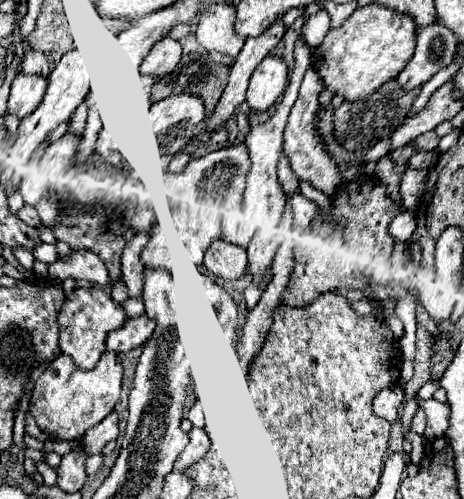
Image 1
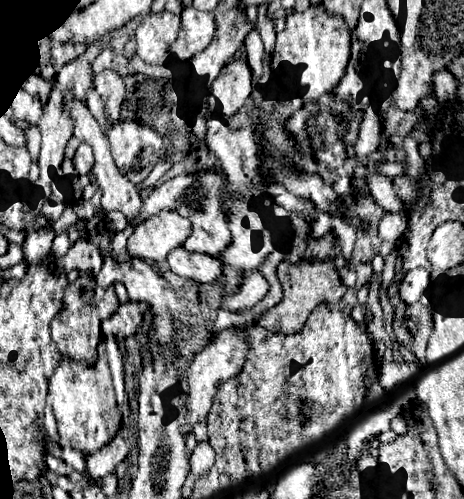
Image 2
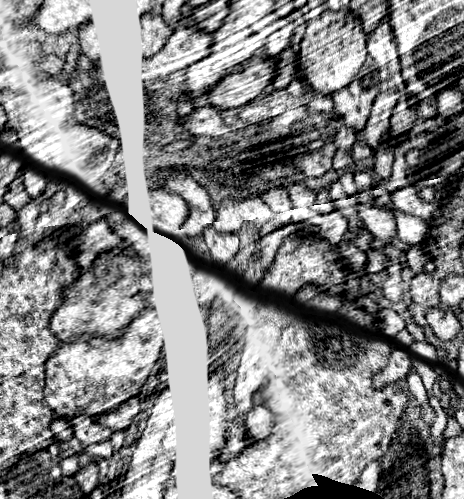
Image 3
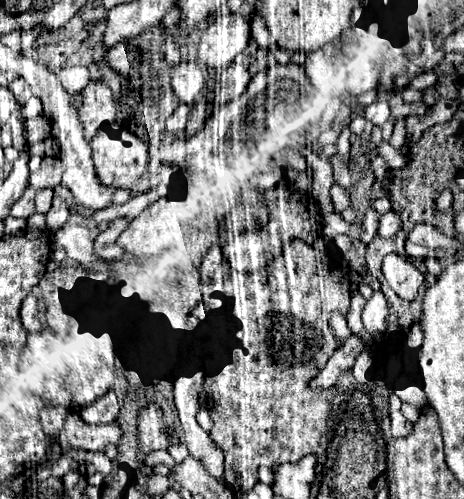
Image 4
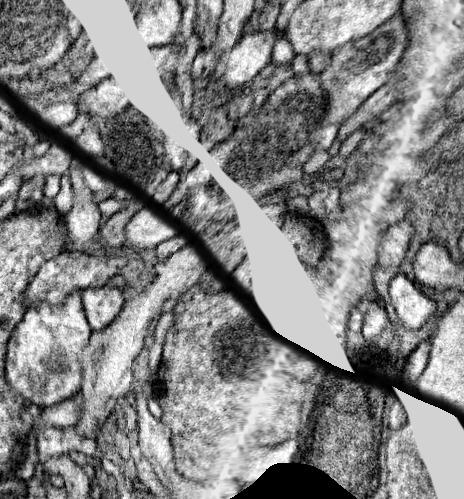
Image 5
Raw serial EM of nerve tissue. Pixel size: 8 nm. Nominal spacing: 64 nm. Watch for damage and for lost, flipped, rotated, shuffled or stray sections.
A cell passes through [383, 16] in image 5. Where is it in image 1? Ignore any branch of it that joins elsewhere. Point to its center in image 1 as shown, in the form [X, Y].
[369, 51]

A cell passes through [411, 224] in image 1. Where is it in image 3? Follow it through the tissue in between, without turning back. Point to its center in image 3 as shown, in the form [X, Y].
[413, 231]

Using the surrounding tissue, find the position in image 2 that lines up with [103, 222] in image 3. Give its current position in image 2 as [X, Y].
[89, 241]

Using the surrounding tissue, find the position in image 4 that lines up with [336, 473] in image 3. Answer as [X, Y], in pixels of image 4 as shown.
[279, 451]

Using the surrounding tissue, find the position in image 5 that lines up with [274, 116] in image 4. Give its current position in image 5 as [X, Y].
[291, 127]

